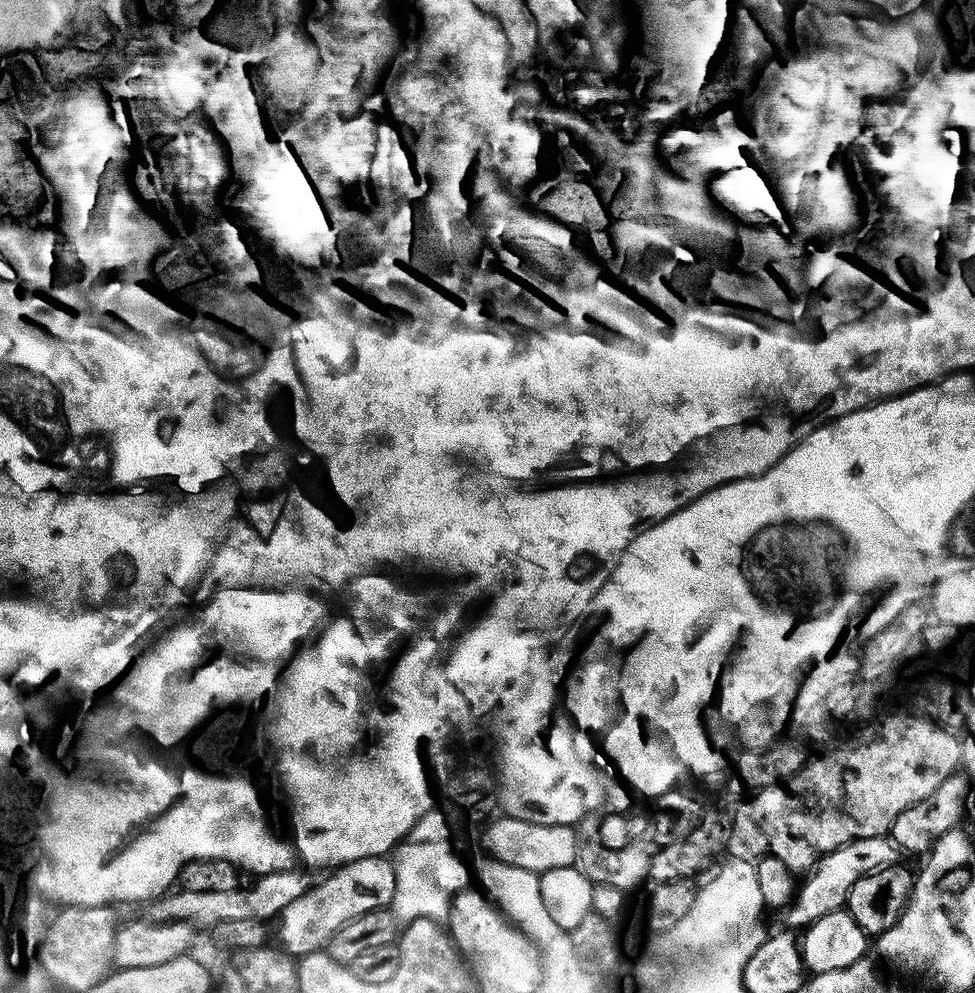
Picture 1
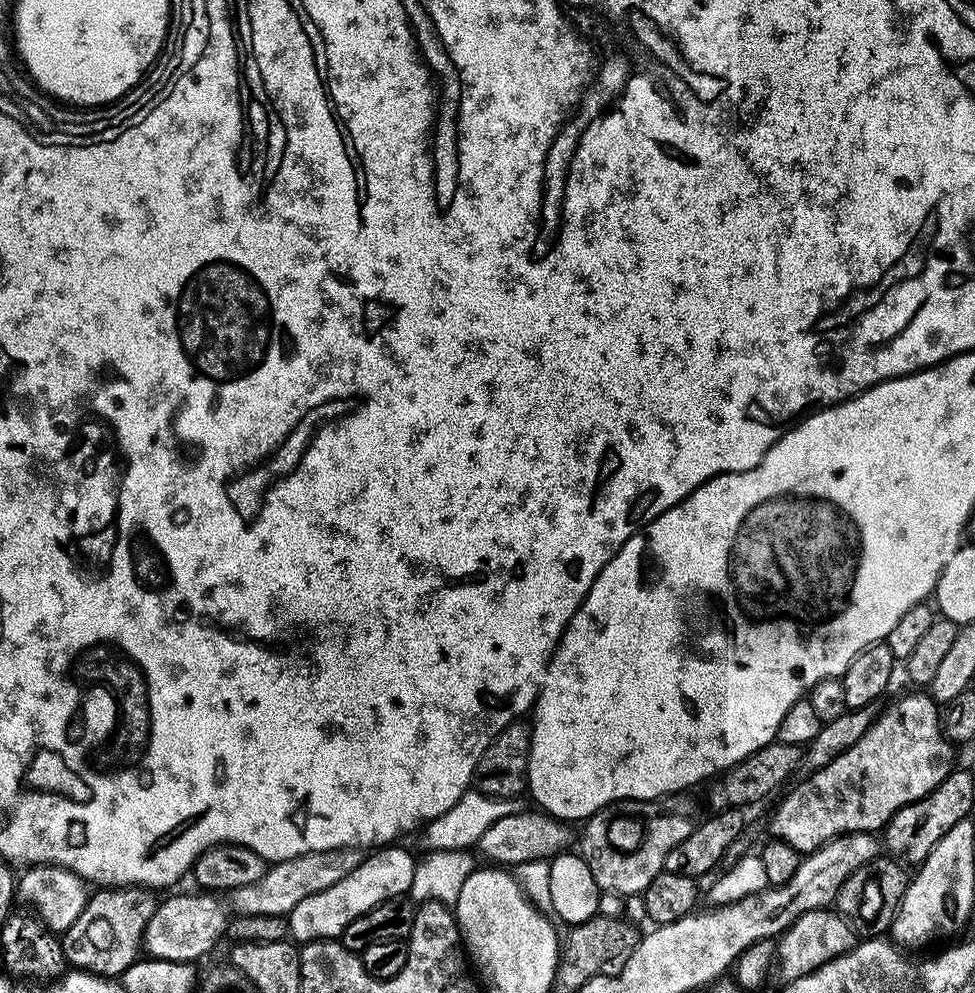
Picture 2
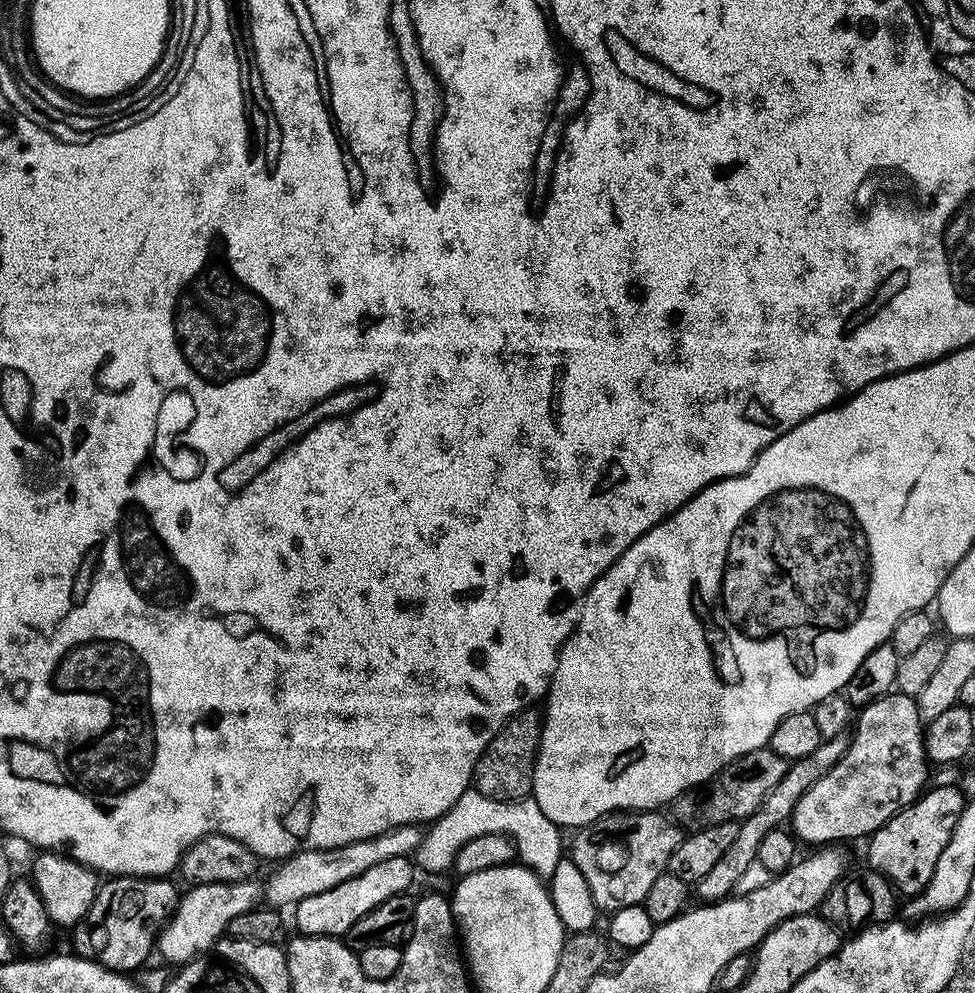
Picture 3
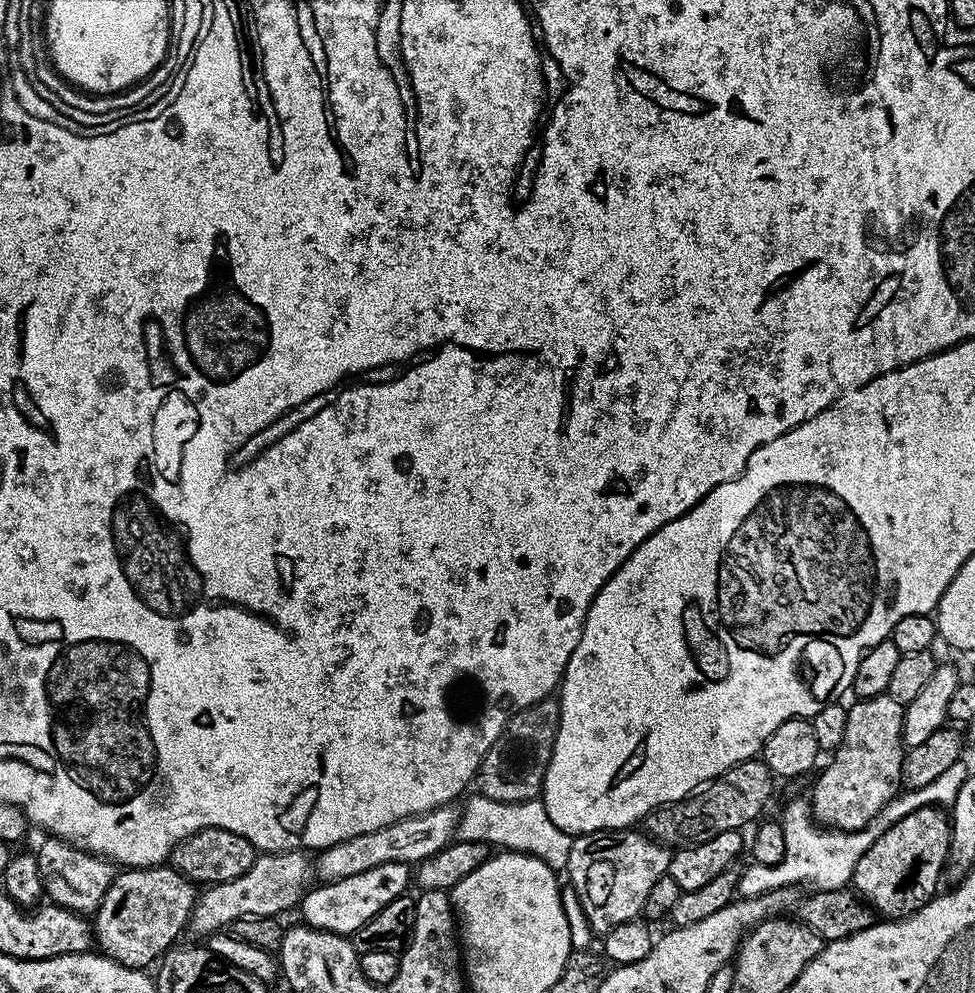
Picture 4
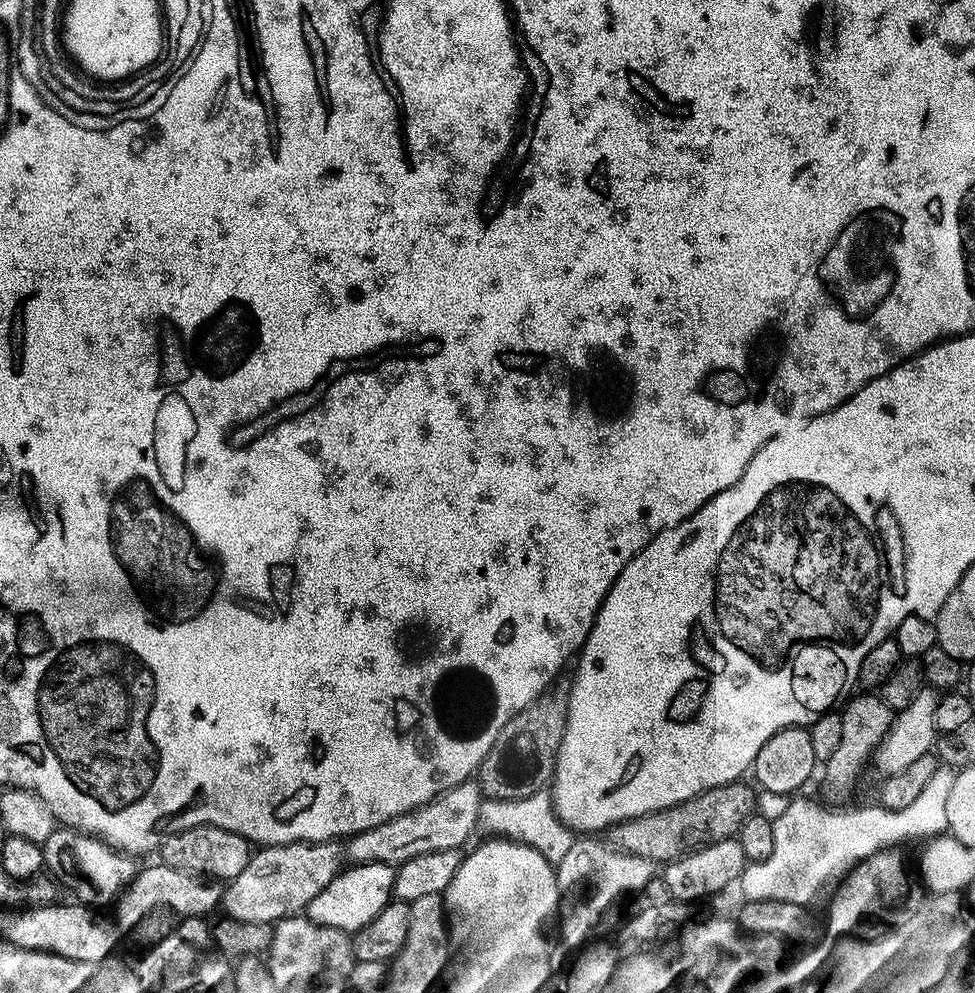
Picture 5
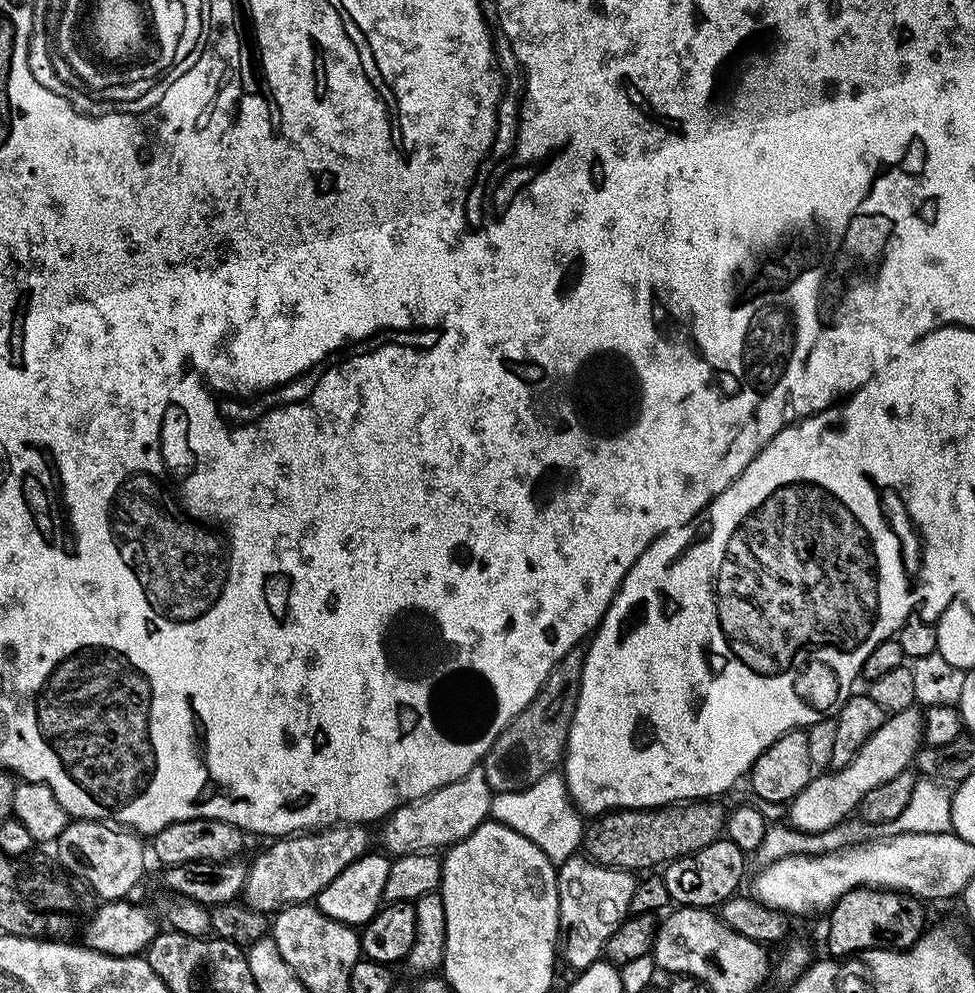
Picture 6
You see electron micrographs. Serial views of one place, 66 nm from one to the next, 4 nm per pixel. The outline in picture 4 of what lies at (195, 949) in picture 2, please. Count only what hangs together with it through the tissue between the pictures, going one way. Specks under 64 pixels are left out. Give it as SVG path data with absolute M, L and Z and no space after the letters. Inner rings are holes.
M303 851L261 853L257 855L250 870L242 876L209 885L197 897L192 910L190 928L204 938L229 927L237 920L248 917L264 917L281 915L300 902L306 890L306 882L311 874L312 864L305 857Z

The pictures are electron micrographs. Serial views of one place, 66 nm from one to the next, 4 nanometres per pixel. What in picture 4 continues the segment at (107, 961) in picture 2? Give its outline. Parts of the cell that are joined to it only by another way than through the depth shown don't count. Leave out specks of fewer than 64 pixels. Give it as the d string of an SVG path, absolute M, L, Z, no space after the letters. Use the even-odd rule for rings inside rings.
M172 866L125 869L115 875L94 913L95 943L103 955L120 965L147 969L175 945L175 939L189 925L197 897L195 883Z

